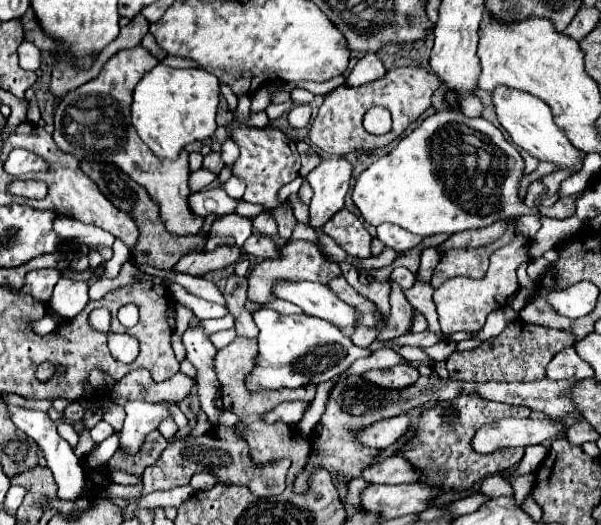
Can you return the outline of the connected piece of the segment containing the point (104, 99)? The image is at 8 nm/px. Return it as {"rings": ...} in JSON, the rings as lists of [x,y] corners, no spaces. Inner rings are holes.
{"rings":[[[141,45],[135,49],[127,49],[115,57],[111,57],[111,61],[107,61],[107,65],[101,69],[99,77],[77,87],[75,91],[69,91],[63,101],[57,107],[55,113],[55,143],[67,151],[73,153],[77,159],[95,159],[95,157],[103,157],[107,161],[113,161],[115,165],[119,165],[119,169],[123,169],[127,175],[131,175],[139,185],[143,185],[149,193],[149,197],[159,205],[159,213],[161,213],[161,221],[165,223],[165,229],[171,235],[177,237],[185,237],[185,235],[195,235],[201,225],[203,219],[197,217],[191,209],[189,209],[189,167],[187,167],[187,151],[179,153],[177,159],[163,159],[159,161],[149,149],[147,145],[139,139],[139,135],[135,133],[135,127],[131,123],[131,103],[133,103],[133,89],[135,85],[141,81],[141,77],[151,71],[159,61]],[[73,109],[85,109],[85,111],[99,111],[97,121],[91,123],[79,123],[73,115]],[[75,123],[75,131],[67,133],[67,127]]]}

